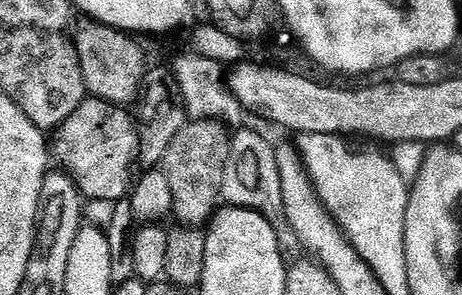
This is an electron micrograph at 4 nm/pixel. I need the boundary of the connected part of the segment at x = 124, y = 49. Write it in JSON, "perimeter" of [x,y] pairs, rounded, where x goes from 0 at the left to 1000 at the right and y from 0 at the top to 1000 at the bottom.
{"perimeter":[[[184,71],[177,81],[175,95],[165,95],[162,142],[186,312],[199,332],[245,349],[251,363],[277,366],[279,349],[294,353],[318,237],[314,173],[297,149],[303,142],[277,105],[253,105],[247,92],[199,71]]]}

